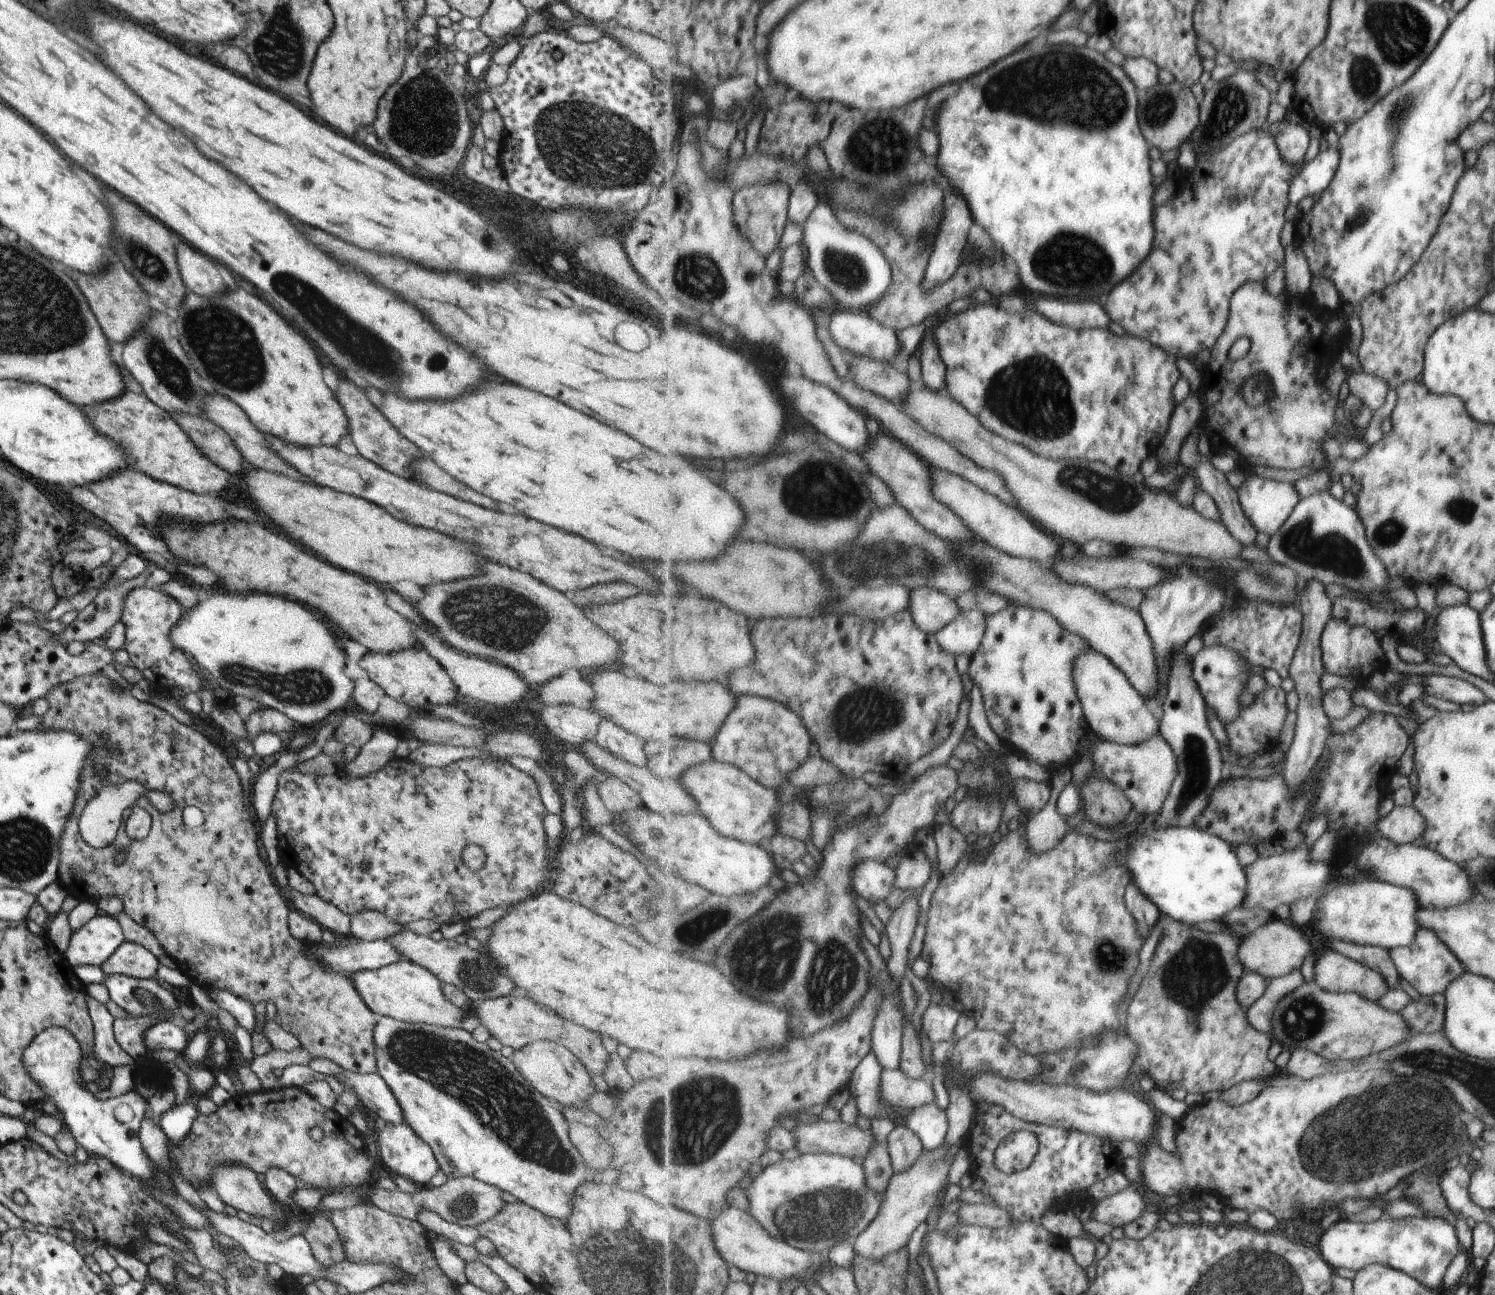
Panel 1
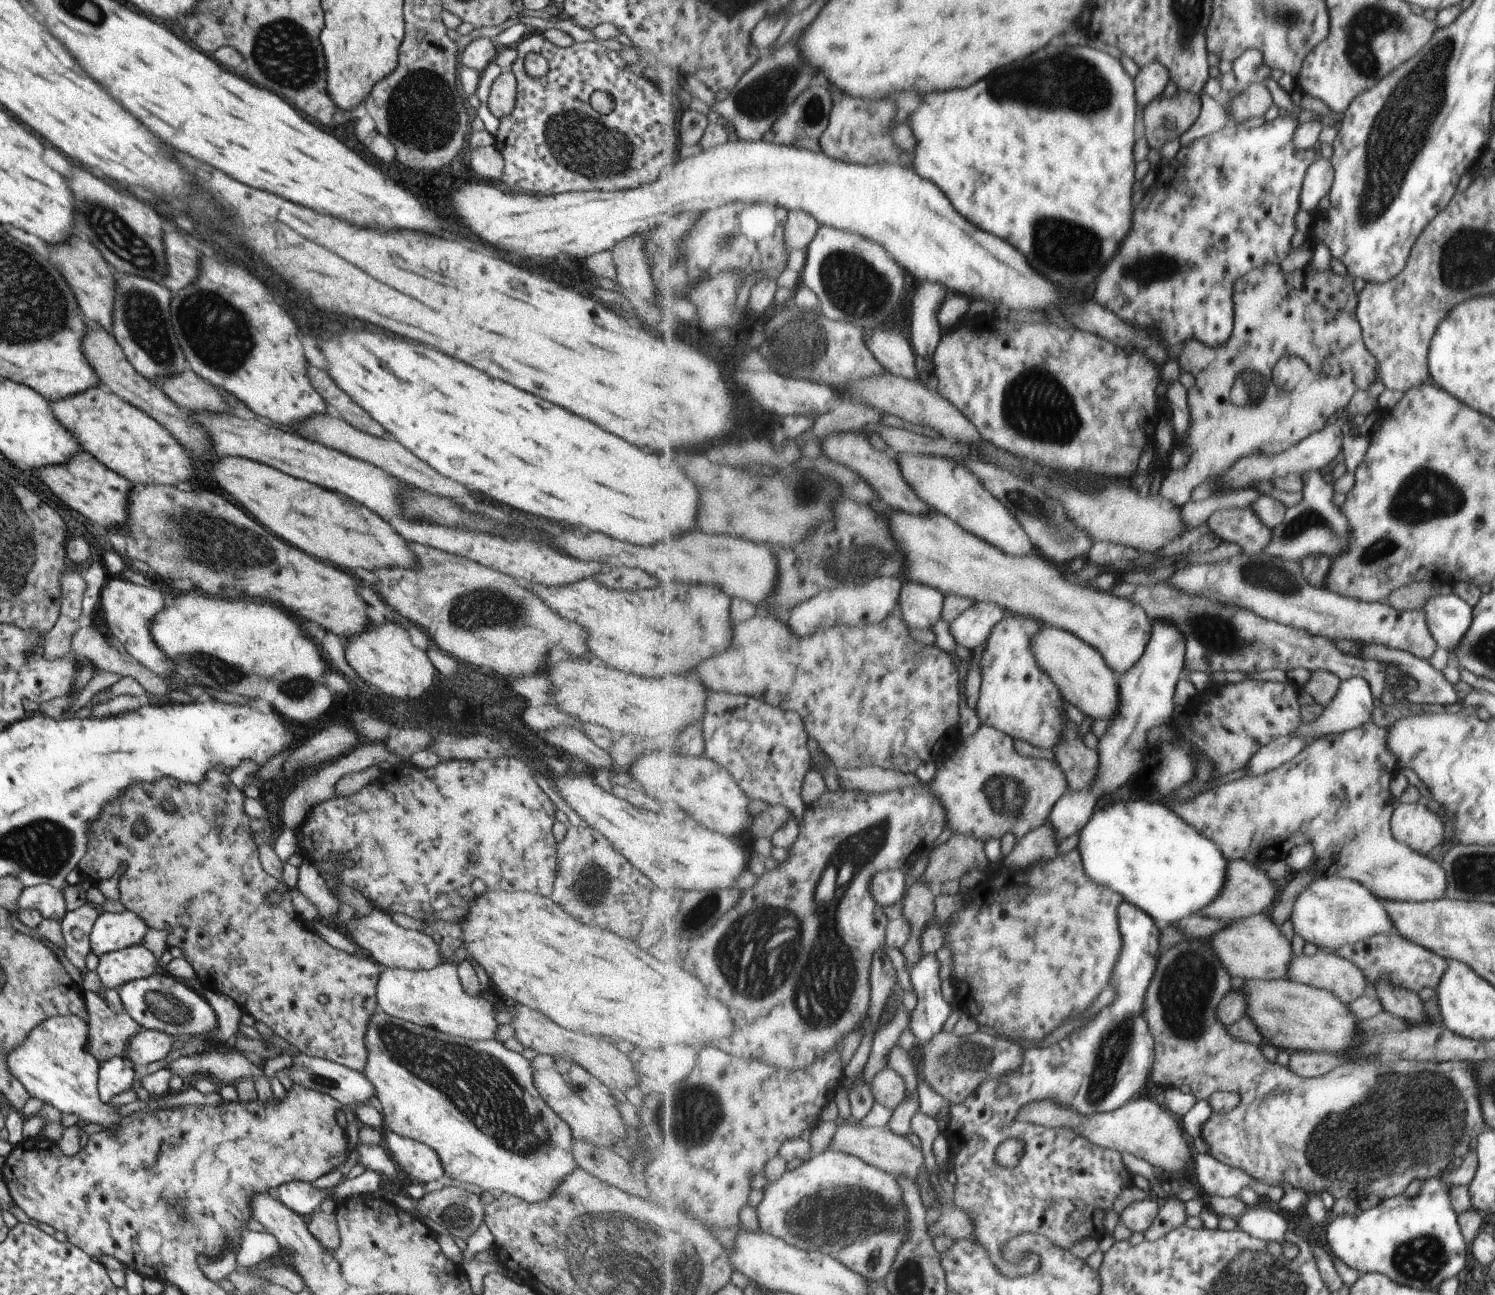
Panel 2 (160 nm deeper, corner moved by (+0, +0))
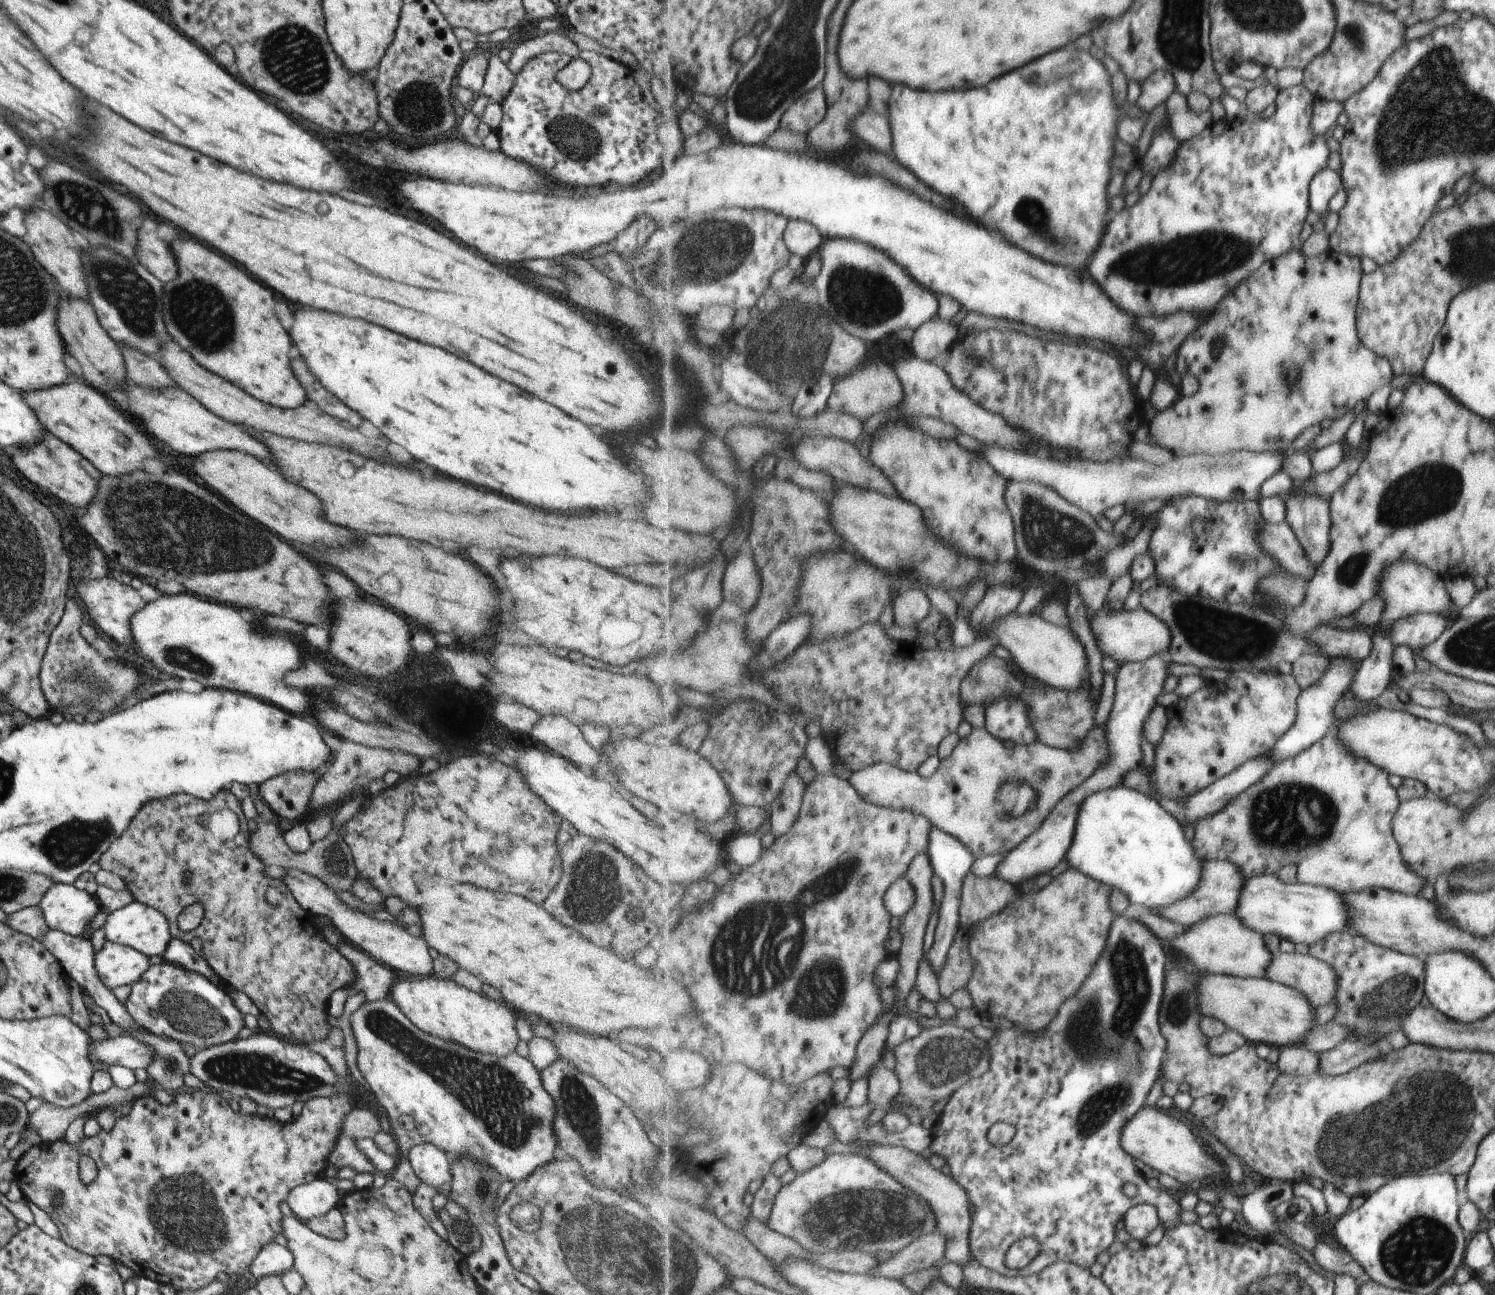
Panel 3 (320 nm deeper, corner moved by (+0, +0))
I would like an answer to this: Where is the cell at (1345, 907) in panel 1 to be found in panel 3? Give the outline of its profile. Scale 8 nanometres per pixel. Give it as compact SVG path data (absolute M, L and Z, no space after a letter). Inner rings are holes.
M1278 875L1251 876L1242 890L1237 914L1244 920L1244 924L1266 936L1278 934L1282 939L1310 946L1328 940L1328 936L1336 932L1350 931L1352 920L1346 894L1328 886L1299 882L1288 884L1282 882Z

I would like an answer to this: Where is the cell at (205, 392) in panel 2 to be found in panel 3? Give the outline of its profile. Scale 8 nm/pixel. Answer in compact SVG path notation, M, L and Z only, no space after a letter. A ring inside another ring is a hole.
M118 344L118 346L124 359L125 376L130 382L151 389L178 387L160 364L157 356L146 354L128 345Z

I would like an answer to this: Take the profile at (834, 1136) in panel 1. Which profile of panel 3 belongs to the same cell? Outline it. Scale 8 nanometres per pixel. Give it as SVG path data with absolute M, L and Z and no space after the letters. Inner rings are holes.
M870 1143L870 1146L864 1150L862 1155L869 1156L880 1165L880 1168L886 1169L900 1180L904 1186L918 1192L922 1198L928 1199L932 1204L938 1220L940 1220L940 1235L945 1239L946 1250L944 1256L948 1262L956 1263L962 1268L970 1264L973 1260L971 1254L971 1233L972 1233L972 1202L970 1202L970 1192L962 1187L962 1184L956 1182L952 1175L944 1174L936 1170L929 1162L929 1158L923 1158L922 1154L913 1152L906 1146L895 1146L884 1143Z

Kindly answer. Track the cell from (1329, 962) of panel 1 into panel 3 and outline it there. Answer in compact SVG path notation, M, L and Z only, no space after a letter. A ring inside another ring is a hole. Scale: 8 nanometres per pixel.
M1309 953L1276 955L1267 978L1300 990L1316 1007L1333 1003L1338 994L1336 968Z

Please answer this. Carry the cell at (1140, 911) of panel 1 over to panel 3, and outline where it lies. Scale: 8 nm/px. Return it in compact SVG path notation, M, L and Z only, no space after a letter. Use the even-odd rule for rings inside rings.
M1131 911L1131 914L1117 916L1108 940L1106 949L1108 952L1104 952L1104 956L1100 958L1100 964L1096 964L1096 972L1092 974L1092 978L1084 984L1084 988L1076 996L1066 1000L1064 1008L1060 1010L1060 1016L1046 1028L1045 1034L1032 1034L1033 1032L1016 1026L1008 1028L1008 1030L997 1031L990 1040L992 1046L991 1071L987 1075L970 1080L964 1088L960 1088L960 1091L952 1096L952 1100L947 1102L943 1115L932 1128L934 1144L932 1144L931 1150L947 1160L953 1178L970 1192L973 1220L970 1244L973 1259L978 1260L980 1264L984 1264L993 1272L1000 1272L1000 1274L1012 1278L1032 1277L1040 1275L1048 1269L1048 1266L1062 1260L1074 1262L1090 1269L1098 1262L1100 1254L1110 1250L1112 1244L1116 1242L1116 1234L1119 1232L1116 1228L1118 1228L1120 1220L1125 1221L1132 1208L1145 1203L1152 1204L1159 1209L1160 1222L1168 1228L1168 1231L1183 1224L1182 1210L1184 1208L1182 1203L1163 1188L1152 1188L1148 1184L1146 1176L1138 1170L1136 1158L1122 1146L1122 1130L1128 1126L1128 1122L1132 1122L1136 1118L1136 1114L1144 1106L1147 1106L1146 1102L1148 1102L1148 1096L1152 1094L1152 1088L1156 1086L1156 1082L1163 1075L1164 1060L1168 1051L1168 1040L1166 1040L1162 1024L1160 1024L1160 1018L1162 1018L1160 1012L1163 1012L1164 994L1166 994L1168 956L1166 956L1166 950L1164 950L1160 938L1146 924L1140 922L1135 914L1135 911ZM998 1122L1013 1124L1017 1128L1015 1137L1005 1146L994 1146L988 1138L992 1126ZM1024 1238L1040 1240L1042 1254L1040 1254L1040 1260L1030 1264L1027 1270L1017 1271L1007 1264L1008 1250L1018 1240L1024 1240Z

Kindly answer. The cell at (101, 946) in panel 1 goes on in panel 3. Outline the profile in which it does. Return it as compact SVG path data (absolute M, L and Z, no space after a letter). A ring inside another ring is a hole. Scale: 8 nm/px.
M136 901L120 910L109 912L104 924L104 931L106 941L130 946L148 957L163 956L164 950L168 948L168 942L172 939L166 916L162 912L158 912L156 908Z

